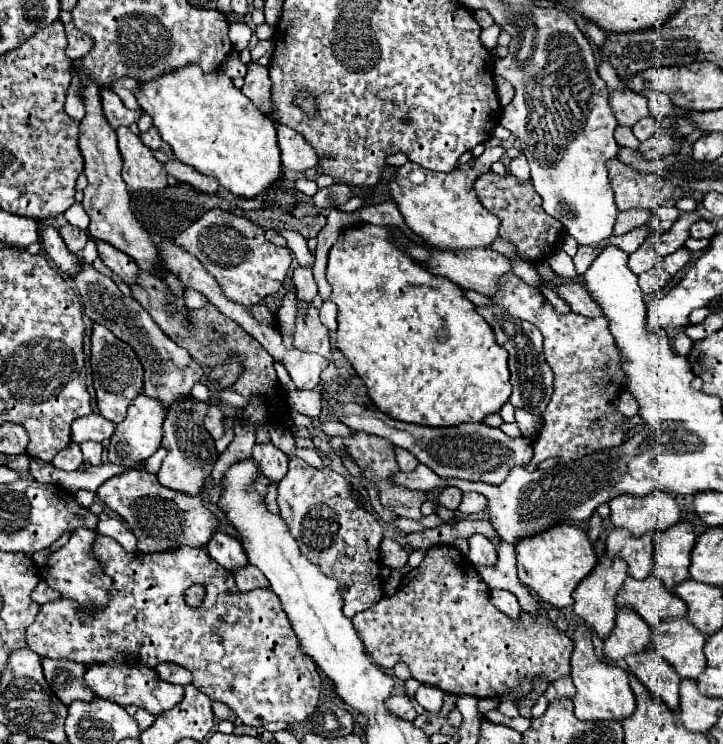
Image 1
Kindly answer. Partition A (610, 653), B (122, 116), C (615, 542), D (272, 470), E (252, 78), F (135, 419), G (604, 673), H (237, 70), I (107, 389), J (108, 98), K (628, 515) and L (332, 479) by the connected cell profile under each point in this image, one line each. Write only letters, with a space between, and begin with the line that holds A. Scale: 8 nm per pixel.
A
B J
C
D
E
F
G
H
I
K
L

